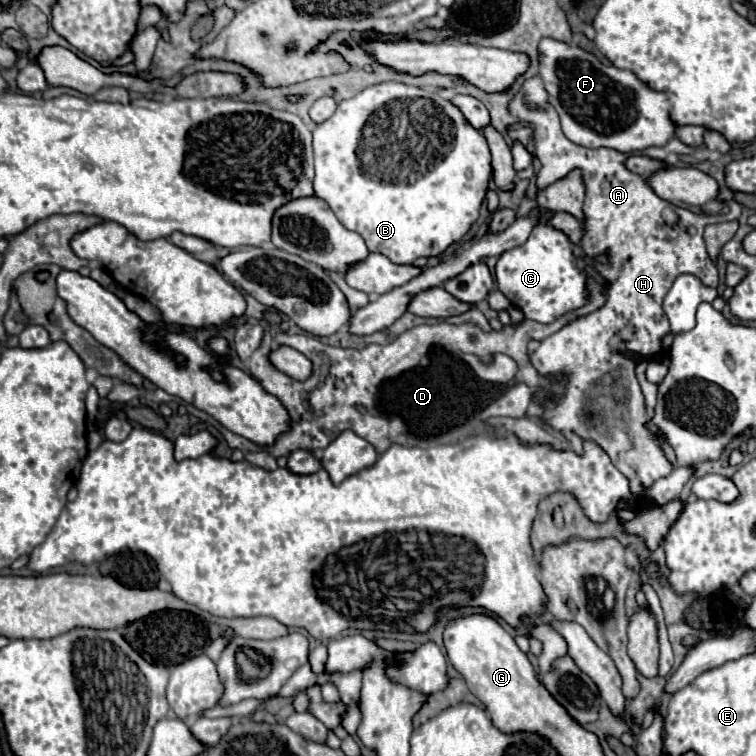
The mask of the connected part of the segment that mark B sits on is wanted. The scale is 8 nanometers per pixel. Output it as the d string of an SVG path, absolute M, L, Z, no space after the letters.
M396 81L370 85L364 91L360 91L358 95L354 95L352 99L340 101L336 113L330 119L314 125L312 135L314 135L314 165L316 165L314 193L316 193L318 199L324 199L332 207L334 215L340 219L340 223L346 229L356 231L358 235L364 237L370 251L382 253L394 263L410 265L418 257L434 257L434 255L440 255L442 251L446 251L452 243L460 241L466 235L466 231L472 227L472 223L478 219L480 205L486 197L486 191L488 191L488 185L490 185L490 179L492 179L490 149L488 149L488 143L486 143L484 135L480 131L476 131L464 119L464 115L450 101L442 99L440 95L430 93L426 89L420 89L420 87L410 87L410 85L404 85L404 83L396 83Z

